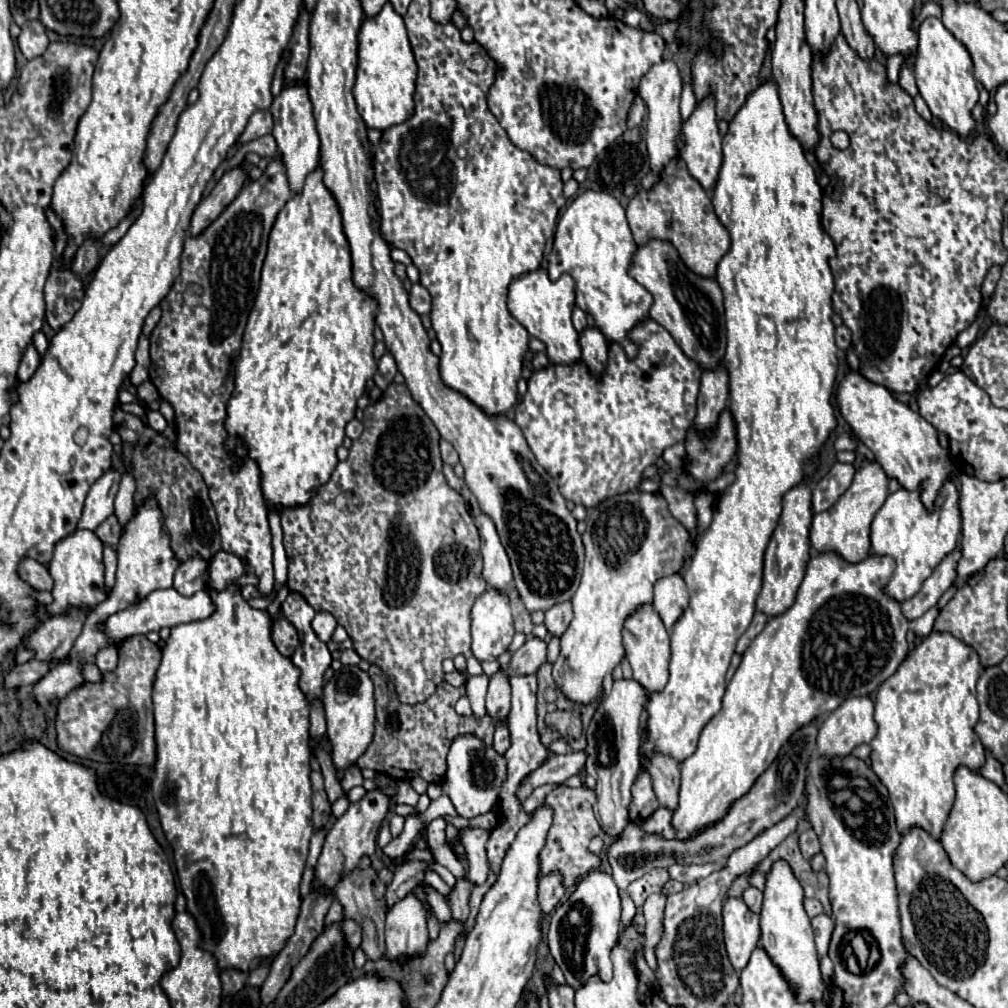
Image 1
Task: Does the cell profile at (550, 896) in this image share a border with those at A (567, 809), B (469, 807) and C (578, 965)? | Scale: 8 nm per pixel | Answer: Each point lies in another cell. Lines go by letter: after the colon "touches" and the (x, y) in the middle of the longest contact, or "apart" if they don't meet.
A: touches (557, 875)
B: apart
C: touches (553, 910)

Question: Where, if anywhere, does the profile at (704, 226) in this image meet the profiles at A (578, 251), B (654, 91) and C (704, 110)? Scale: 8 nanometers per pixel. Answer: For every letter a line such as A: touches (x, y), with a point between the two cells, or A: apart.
A: touches (630, 228)
B: touches (666, 163)
C: touches (692, 175)

